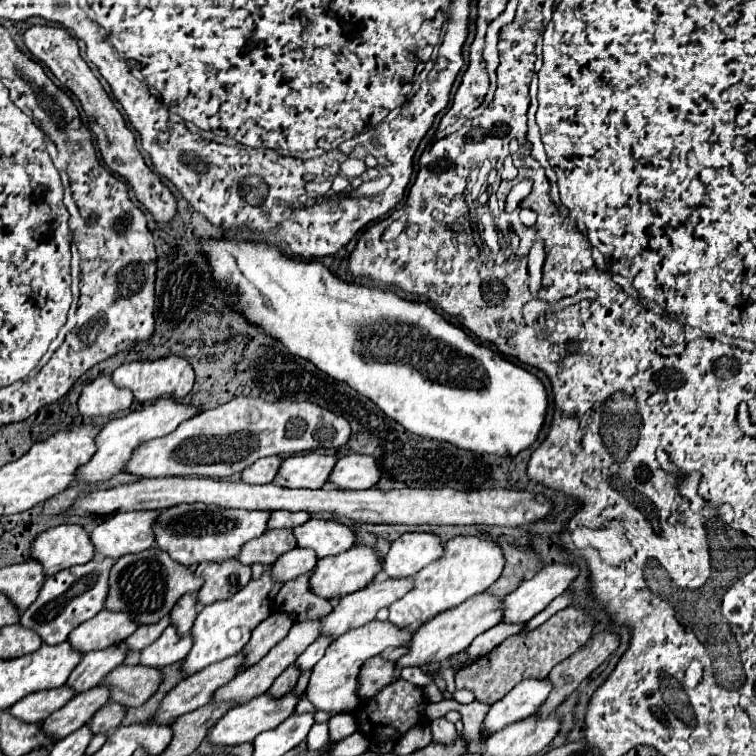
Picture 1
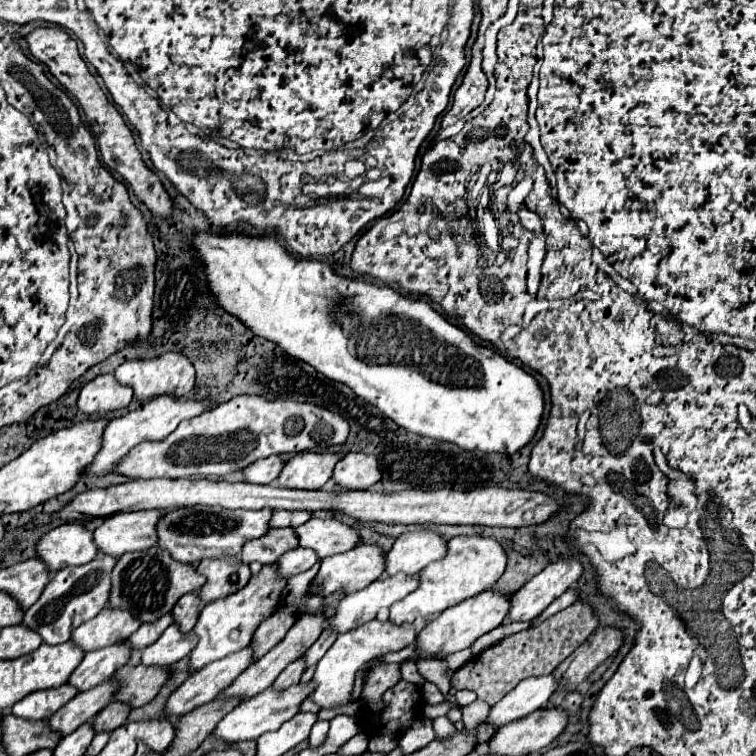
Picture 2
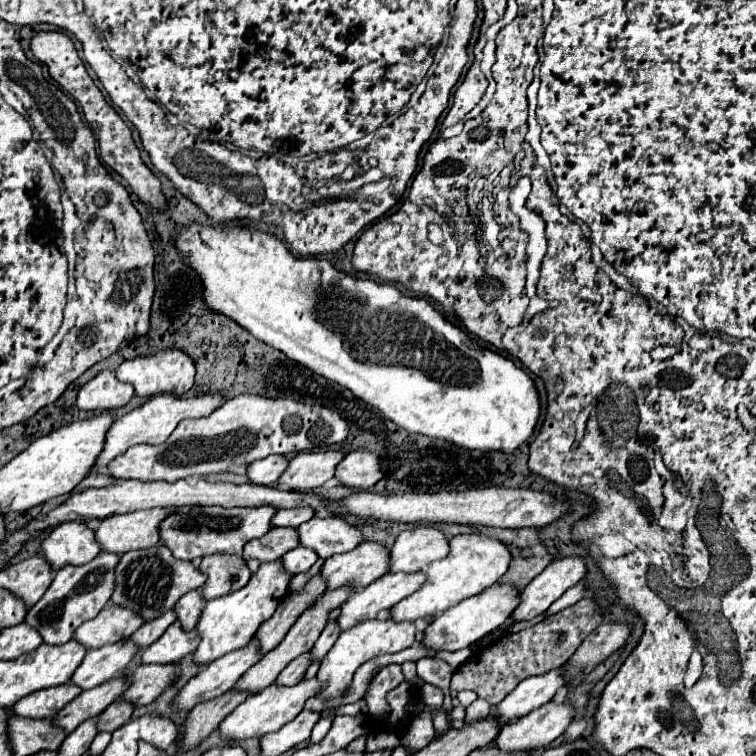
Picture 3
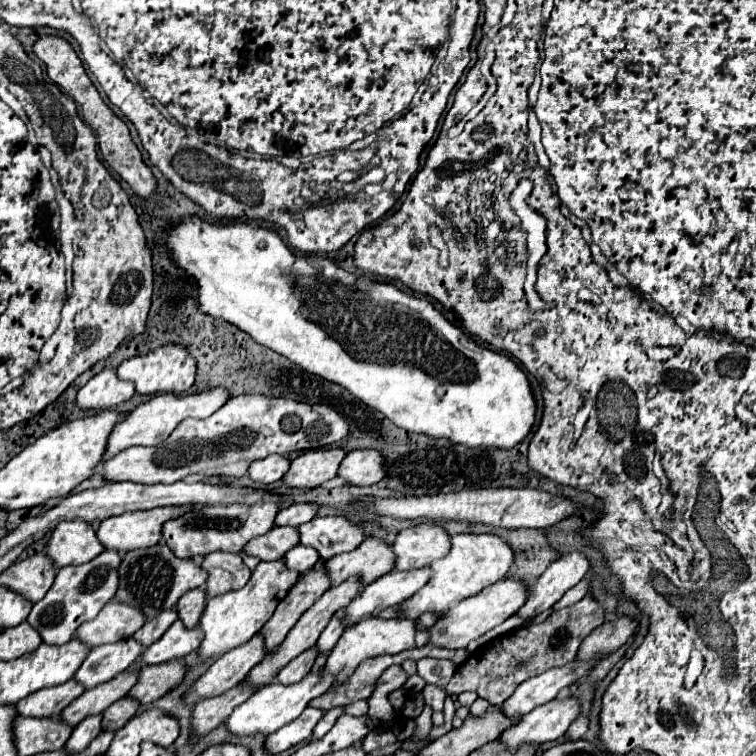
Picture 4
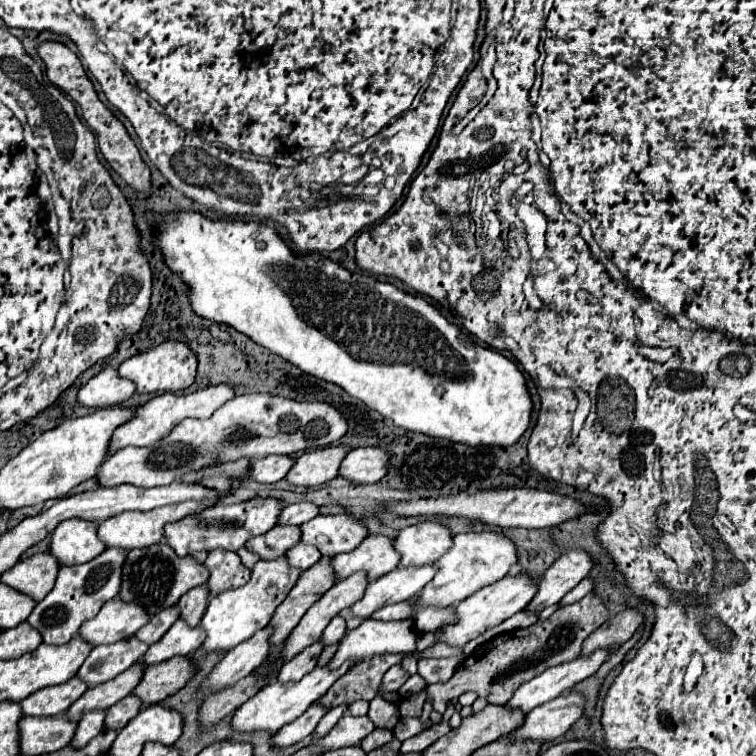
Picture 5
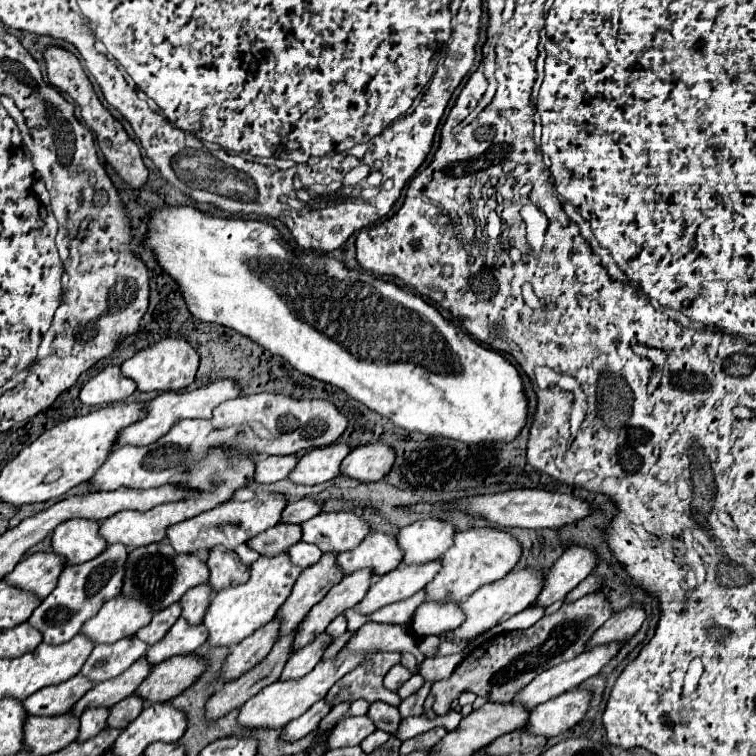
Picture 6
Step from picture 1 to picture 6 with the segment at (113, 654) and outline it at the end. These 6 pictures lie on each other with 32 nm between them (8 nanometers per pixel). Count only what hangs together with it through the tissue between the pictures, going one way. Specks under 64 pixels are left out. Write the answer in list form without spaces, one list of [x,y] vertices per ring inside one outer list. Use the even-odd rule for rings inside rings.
[[[136,636],[122,638],[114,644],[96,644],[90,658],[82,666],[82,674],[94,684],[116,678],[146,654],[146,644]]]

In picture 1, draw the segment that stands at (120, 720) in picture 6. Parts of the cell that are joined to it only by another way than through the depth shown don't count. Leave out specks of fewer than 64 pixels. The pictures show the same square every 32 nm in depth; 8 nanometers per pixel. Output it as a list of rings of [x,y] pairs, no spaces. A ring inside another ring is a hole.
[[[108,702],[104,708],[100,708],[92,716],[88,726],[90,726],[90,730],[94,734],[100,734],[100,732],[108,734],[108,732],[112,732],[112,730],[116,730],[120,726],[124,716],[126,716],[126,706],[122,706],[118,702]]]

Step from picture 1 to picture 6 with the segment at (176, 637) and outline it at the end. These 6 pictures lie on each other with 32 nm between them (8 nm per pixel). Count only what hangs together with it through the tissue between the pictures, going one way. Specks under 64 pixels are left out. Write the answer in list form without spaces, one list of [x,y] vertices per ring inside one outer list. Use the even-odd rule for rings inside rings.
[[[178,618],[168,634],[148,648],[146,660],[150,664],[160,664],[176,654],[192,654],[206,642],[206,626],[192,626],[184,618]]]

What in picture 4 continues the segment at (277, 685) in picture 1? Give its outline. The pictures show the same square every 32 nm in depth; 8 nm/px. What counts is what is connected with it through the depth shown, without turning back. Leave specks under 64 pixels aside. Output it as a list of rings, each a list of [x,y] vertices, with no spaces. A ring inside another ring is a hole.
[[[314,646],[308,648],[308,650],[304,650],[300,656],[296,656],[294,660],[290,660],[288,666],[284,666],[284,668],[278,672],[276,680],[278,680],[280,684],[296,684],[298,680],[302,680],[302,678],[312,670],[312,664],[314,664],[316,656],[318,656],[318,654],[314,654]]]

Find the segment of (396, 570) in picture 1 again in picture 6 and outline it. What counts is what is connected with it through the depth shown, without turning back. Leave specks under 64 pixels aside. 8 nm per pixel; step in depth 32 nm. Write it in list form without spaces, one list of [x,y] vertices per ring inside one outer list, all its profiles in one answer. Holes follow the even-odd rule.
[[[436,518],[418,520],[398,532],[404,564],[424,564],[440,558],[454,542],[454,526]]]

